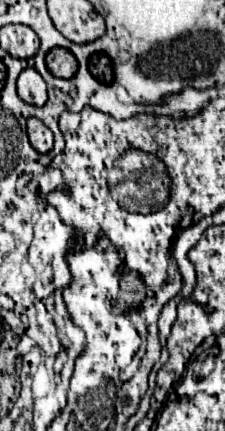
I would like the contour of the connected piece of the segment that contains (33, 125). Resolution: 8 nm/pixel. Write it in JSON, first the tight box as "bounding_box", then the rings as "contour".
{"bounding_box":[28,118,54,154],"contour":[[[28,118],[28,138],[32,148],[40,154],[48,154],[54,146],[50,128],[46,128],[38,118]]]}

